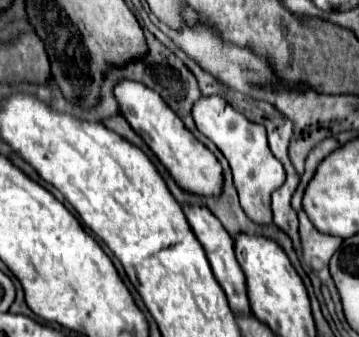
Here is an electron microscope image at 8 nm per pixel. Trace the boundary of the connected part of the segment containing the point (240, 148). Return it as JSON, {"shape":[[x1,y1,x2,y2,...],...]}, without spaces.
{"shape":[[218,95,200,97,192,107,192,117,198,131,206,135,228,159,234,177,234,187,240,195,240,205,244,213,248,213,248,217,252,217,256,223,272,221,270,193,284,183,286,175,284,167,272,157,272,151,268,149,266,129,262,125,250,123,232,105,228,105,224,97]]}

